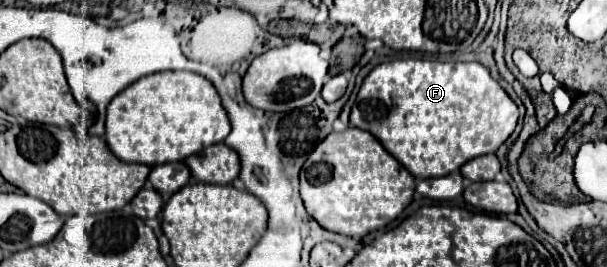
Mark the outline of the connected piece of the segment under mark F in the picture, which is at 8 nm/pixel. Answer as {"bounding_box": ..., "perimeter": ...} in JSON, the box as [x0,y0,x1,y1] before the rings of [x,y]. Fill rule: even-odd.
{"bounding_box":[351,56,517,178],"perimeter":[[[431,56],[396,58],[373,68],[351,110],[351,126],[371,132],[411,174],[417,172],[413,174],[415,178],[447,176],[477,156],[497,152],[497,148],[513,134],[517,122],[517,104],[491,76],[487,66],[479,62],[441,62]]]}

